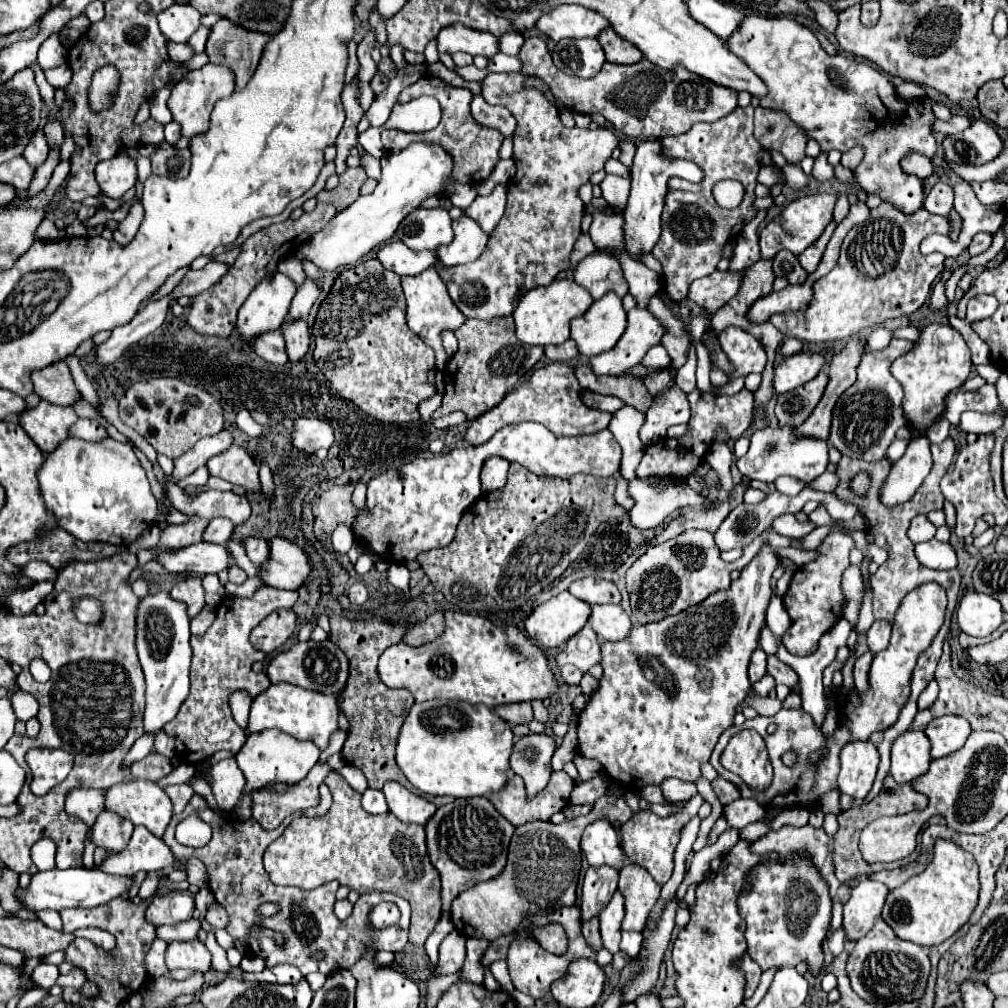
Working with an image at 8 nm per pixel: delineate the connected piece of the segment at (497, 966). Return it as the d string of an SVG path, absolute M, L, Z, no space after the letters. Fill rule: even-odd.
M505 960L493 962L493 964L491 964L491 970L493 970L493 974L495 974L497 982L501 984L501 988L503 988L503 990L507 990L509 994L513 994L515 990L513 990L513 984L511 984L511 980L509 980L509 970L507 970L507 962L505 962Z

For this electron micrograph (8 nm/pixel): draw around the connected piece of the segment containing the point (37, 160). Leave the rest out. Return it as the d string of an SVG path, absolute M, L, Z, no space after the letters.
M39 128L39 130L35 130L35 134L31 136L31 142L25 146L23 156L27 158L27 162L29 162L31 166L35 166L35 168L37 168L37 166L41 166L41 164L45 162L47 152L49 152L47 138L45 138L43 128Z

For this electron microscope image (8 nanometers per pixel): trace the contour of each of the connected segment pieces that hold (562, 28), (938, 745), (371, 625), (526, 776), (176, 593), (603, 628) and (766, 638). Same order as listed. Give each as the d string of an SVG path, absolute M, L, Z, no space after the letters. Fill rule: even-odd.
M557 6L539 18L537 28L559 42L563 38L597 38L609 24L607 18L583 6Z
M941 716L925 728L925 734L931 740L931 758L943 758L965 744L971 724L959 716Z
M331 614L331 642L339 644L339 648L345 652L349 658L349 680L343 692L339 694L339 710L345 714L345 718L351 724L351 730L347 734L343 754L347 758L347 764L357 766L363 770L363 774L369 780L371 788L381 790L385 782L393 780L403 784L409 792L419 794L411 782L403 776L395 762L395 742L399 738L399 730L413 706L413 696L409 690L393 690L393 688L383 688L383 684L377 678L377 660L383 654L385 648L399 644L407 630L411 630L411 622L399 622L399 624L389 624L385 618L371 616L367 620L349 620L345 616Z
M527 734L513 746L511 770L525 780L529 796L535 796L547 786L555 748L553 736L547 734Z
M187 578L183 582L177 582L171 590L171 598L179 600L179 602L185 602L187 604L187 614L193 620L199 614L199 610L205 606L201 580L199 578Z
M601 604L593 606L591 628L597 632L601 640L623 640L633 628L631 616L619 604Z
M767 624L763 626L763 630L761 630L761 636L759 636L759 646L765 650L765 654L767 656L773 656L773 654L777 654L777 648L779 648L779 640L777 640L777 636L767 628Z

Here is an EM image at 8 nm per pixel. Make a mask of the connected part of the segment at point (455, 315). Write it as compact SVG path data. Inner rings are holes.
M429 268L419 276L403 278L403 290L405 290L405 298L407 298L407 326L435 350L436 369L438 371L445 370L446 362L450 358L447 353L447 356L445 356L446 351L443 350L444 347L441 344L441 332L443 330L453 330L455 332L459 326L463 326L463 322L467 318L463 318L463 314L451 302L449 294L447 294L447 286L443 284L443 280L439 278L435 268Z

